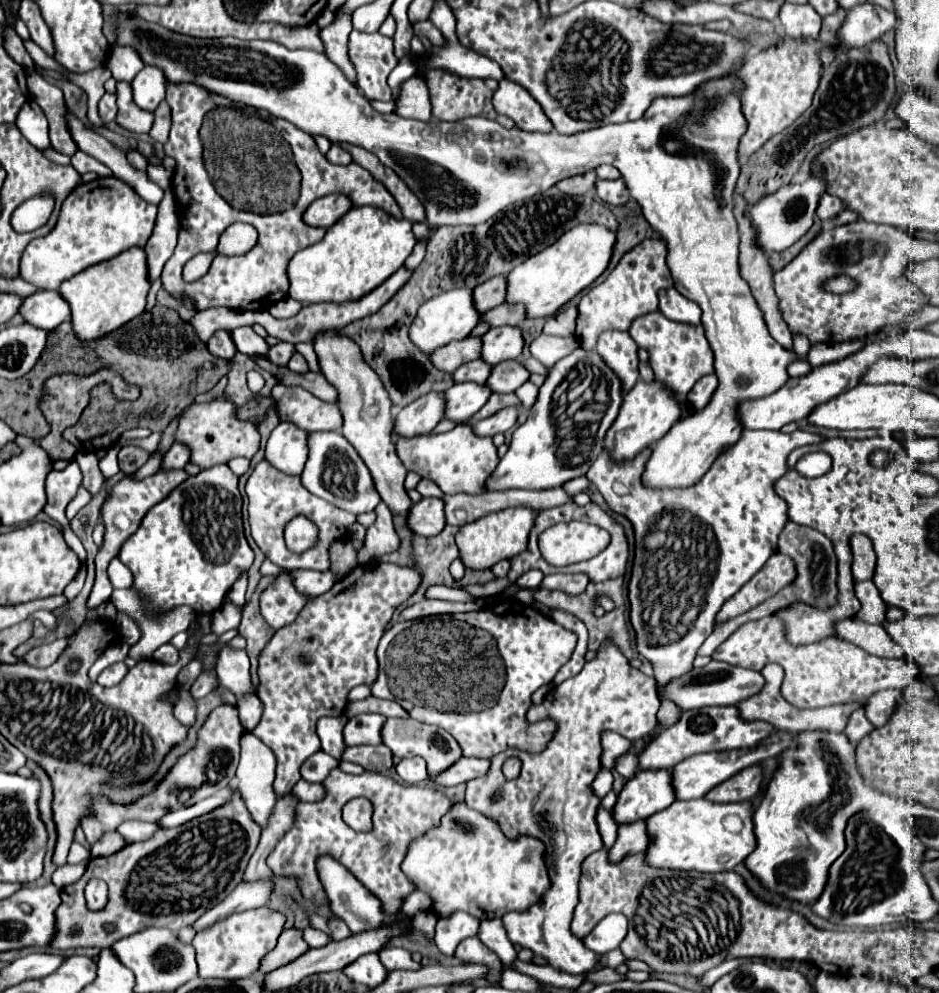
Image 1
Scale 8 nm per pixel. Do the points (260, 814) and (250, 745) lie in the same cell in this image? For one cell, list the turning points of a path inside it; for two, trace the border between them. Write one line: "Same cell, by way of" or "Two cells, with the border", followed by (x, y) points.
Same cell, by way of (257, 780)

